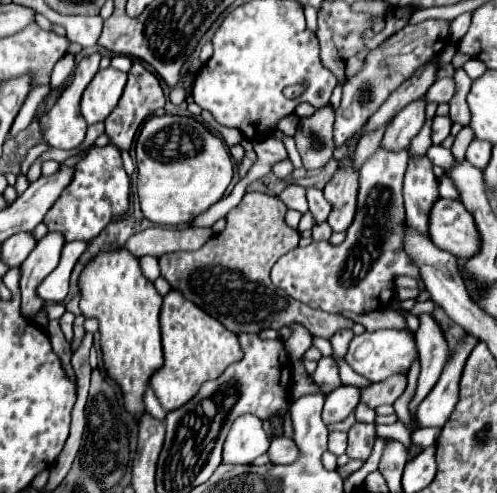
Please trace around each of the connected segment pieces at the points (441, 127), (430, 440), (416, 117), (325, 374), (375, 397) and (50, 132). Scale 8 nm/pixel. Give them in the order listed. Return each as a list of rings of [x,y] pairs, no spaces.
[[[434,117],[432,143],[434,143],[434,145],[440,145],[440,143],[450,135],[450,127],[452,127],[450,117]]]
[[[420,429],[418,435],[412,435],[412,441],[424,449],[424,447],[436,445],[438,435],[440,435],[440,429]]]
[[[420,97],[412,103],[408,103],[408,107],[404,107],[392,119],[392,123],[386,129],[386,135],[382,139],[382,147],[390,149],[390,151],[408,149],[412,137],[422,129],[424,121],[426,121],[426,99]]]
[[[322,357],[318,361],[318,369],[314,371],[312,377],[314,377],[314,383],[320,387],[322,395],[328,395],[328,393],[332,393],[334,389],[338,389],[342,385],[340,377],[338,377],[336,363],[330,357]]]
[[[392,375],[380,383],[372,383],[368,389],[362,389],[362,403],[376,409],[378,405],[392,405],[406,389],[406,375]]]
[[[92,53],[90,57],[84,57],[76,67],[72,83],[62,91],[62,95],[58,97],[54,107],[40,117],[40,123],[44,127],[44,139],[46,139],[48,145],[52,145],[56,149],[76,149],[84,141],[84,137],[86,137],[86,121],[80,117],[80,97],[82,97],[82,91],[92,81],[92,77],[96,75],[98,65],[100,65],[100,53]]]

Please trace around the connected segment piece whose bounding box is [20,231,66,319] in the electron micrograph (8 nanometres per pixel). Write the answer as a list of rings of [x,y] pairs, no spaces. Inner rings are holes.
[[[50,231],[46,237],[42,237],[36,245],[36,249],[28,255],[28,259],[22,263],[22,315],[26,319],[32,319],[44,305],[42,299],[36,295],[36,287],[40,281],[50,275],[60,259],[60,251],[64,247],[66,239],[58,231]]]

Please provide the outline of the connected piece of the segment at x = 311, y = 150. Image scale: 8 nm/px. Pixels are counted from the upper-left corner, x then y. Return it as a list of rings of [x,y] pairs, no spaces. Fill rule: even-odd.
[[[322,107],[322,111],[316,111],[310,119],[300,119],[300,127],[294,139],[306,169],[322,169],[332,159],[334,153],[332,125],[334,125],[332,107]]]

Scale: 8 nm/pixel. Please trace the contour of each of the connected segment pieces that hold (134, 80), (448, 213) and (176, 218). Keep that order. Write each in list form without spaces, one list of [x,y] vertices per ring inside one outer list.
[[[134,61],[130,73],[128,73],[128,83],[124,87],[124,93],[116,105],[116,109],[108,115],[108,119],[104,121],[106,123],[106,135],[110,139],[110,143],[122,151],[128,151],[132,141],[134,141],[134,135],[138,131],[138,127],[142,125],[142,121],[150,115],[154,115],[156,109],[162,109],[164,107],[164,93],[162,93],[162,87],[156,79],[156,75],[152,75],[148,69],[144,69],[138,61]]]
[[[438,199],[432,205],[428,235],[436,247],[458,255],[458,259],[472,257],[480,245],[472,215],[456,199]]]
[[[150,117],[136,141],[136,167],[138,167],[138,197],[142,213],[156,225],[182,225],[190,223],[196,215],[204,213],[210,205],[224,197],[226,187],[232,181],[232,159],[220,137],[212,135],[202,123],[192,117]]]

